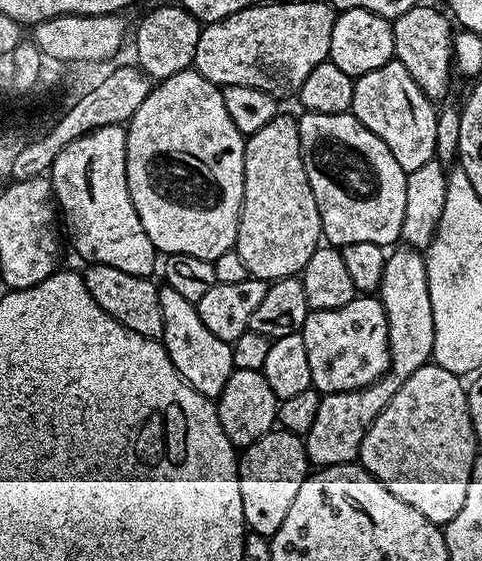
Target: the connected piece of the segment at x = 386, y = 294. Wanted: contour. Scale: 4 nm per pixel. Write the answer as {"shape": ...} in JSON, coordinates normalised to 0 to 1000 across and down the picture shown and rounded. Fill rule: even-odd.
{"shape":[[[853,442],[822,444],[803,455],[801,485],[793,492],[784,519],[805,572],[805,611],[813,645],[805,651],[803,663],[766,688],[666,708],[660,734],[651,740],[651,756],[643,756],[643,770],[629,775],[639,820],[649,832],[718,831],[737,825],[747,815],[759,770],[772,761],[793,727],[809,720],[817,699],[826,699],[826,692],[834,692],[834,684],[842,684],[842,677],[851,677],[851,670],[859,670],[867,656],[890,651],[900,620],[900,563],[892,549],[880,453]]]}

